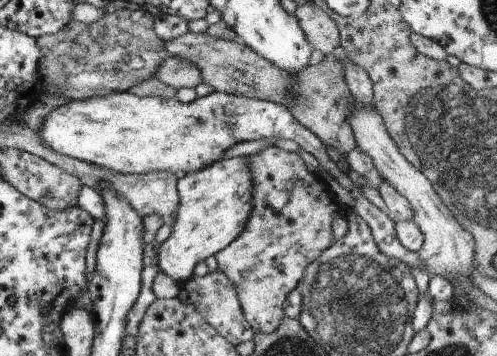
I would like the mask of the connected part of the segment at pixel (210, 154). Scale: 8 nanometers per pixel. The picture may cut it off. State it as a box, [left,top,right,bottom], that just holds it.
[37,91,424,270]

